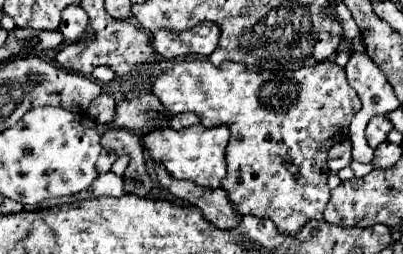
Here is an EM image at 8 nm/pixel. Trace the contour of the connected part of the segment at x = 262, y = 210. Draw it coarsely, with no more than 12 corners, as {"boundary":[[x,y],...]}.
{"boundary":[[182,59],[152,93],[226,123],[222,189],[284,235],[322,219],[360,109],[322,61]]}

